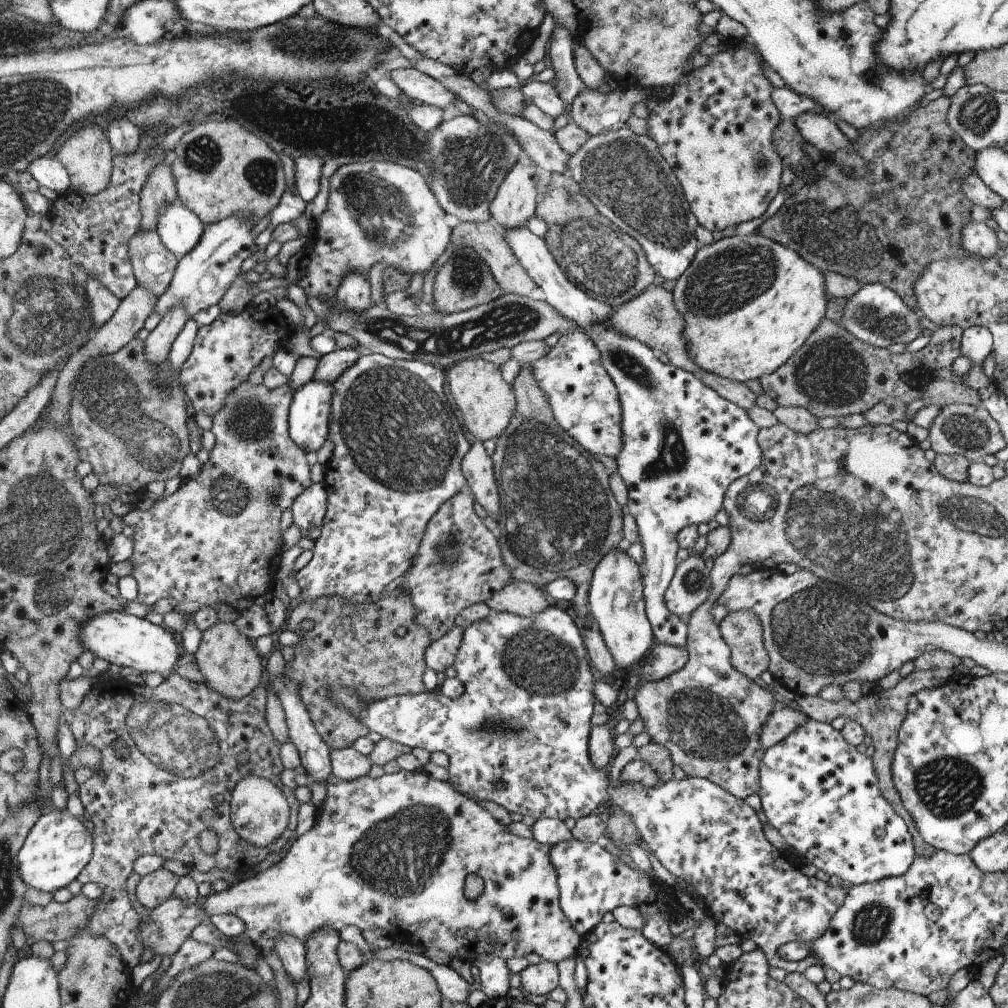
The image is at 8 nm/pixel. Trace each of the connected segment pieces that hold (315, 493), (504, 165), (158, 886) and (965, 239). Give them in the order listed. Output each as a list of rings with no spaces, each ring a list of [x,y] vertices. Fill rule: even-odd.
[[[314,483],[290,507],[294,524],[300,530],[312,530],[325,521],[329,508],[328,489],[323,483]]]
[[[461,115],[442,122],[432,131],[428,152],[432,155],[434,170],[430,190],[438,204],[449,216],[461,222],[487,222],[491,220],[490,202],[508,173],[518,162],[522,146],[518,138],[502,124],[480,124],[472,115]]]
[[[164,867],[159,868],[140,879],[136,888],[137,900],[142,906],[154,910],[174,896],[180,882],[181,877],[177,874]]]
[[[970,221],[962,228],[962,242],[966,254],[983,258],[994,258],[1000,253],[996,227],[988,226],[984,221]]]

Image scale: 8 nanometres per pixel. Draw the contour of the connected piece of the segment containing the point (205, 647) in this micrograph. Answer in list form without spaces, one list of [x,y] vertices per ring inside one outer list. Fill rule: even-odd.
[[[218,621],[202,633],[195,659],[204,676],[204,683],[210,690],[226,695],[226,698],[240,700],[248,697],[260,682],[265,682],[262,678],[265,660],[260,660],[258,653],[234,623]]]

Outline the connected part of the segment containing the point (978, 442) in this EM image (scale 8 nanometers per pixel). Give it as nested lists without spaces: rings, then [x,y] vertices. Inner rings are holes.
[[[954,403],[942,407],[929,428],[931,449],[937,455],[962,455],[971,462],[981,460],[990,454],[997,454],[1006,448],[1006,441],[1000,432],[1000,425],[988,410],[972,404]]]

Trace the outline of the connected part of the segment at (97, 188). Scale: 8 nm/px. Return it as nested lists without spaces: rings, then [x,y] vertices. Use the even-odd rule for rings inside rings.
[[[86,126],[82,130],[76,130],[59,150],[53,151],[52,155],[68,171],[71,186],[75,192],[92,196],[106,190],[110,184],[113,161],[116,157],[111,145],[107,132],[104,132],[102,128]]]

